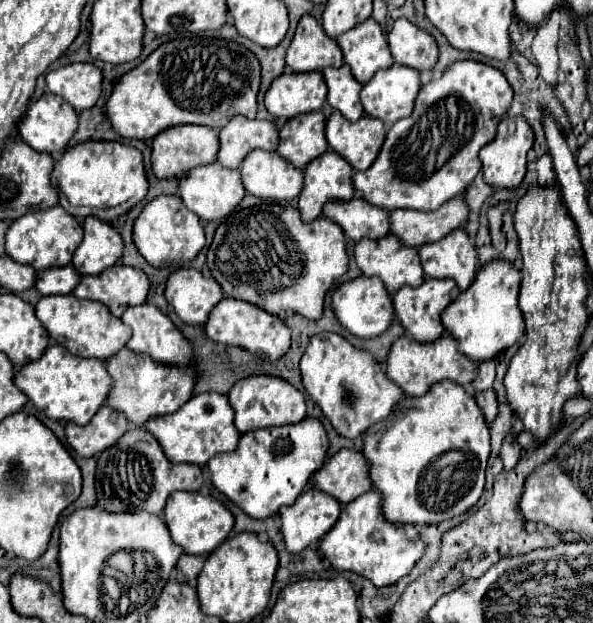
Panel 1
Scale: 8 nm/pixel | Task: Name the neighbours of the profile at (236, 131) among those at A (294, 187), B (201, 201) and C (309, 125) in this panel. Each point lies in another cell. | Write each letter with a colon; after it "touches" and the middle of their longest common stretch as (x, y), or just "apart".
A: touches (253, 150)
B: touches (226, 166)
C: touches (278, 139)

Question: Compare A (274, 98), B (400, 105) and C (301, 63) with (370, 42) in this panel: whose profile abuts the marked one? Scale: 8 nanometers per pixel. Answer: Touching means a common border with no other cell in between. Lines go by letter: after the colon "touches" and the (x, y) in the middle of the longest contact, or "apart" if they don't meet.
A: apart
B: touches (377, 71)
C: touches (341, 49)

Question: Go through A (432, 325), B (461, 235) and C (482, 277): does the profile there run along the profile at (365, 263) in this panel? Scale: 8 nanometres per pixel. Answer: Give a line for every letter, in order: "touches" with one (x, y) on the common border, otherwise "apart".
A: touches (409, 286)
B: touches (420, 262)
C: apart

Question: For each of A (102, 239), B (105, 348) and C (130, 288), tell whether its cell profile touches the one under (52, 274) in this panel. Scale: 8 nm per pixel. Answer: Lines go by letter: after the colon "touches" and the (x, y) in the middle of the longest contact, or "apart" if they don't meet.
A: touches (75, 269)
B: touches (57, 295)
C: touches (77, 284)

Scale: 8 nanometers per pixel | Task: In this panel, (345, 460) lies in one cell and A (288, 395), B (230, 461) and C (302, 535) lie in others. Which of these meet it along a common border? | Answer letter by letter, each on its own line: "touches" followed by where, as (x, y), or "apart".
A: apart
B: touches (318, 470)
C: touches (327, 493)

